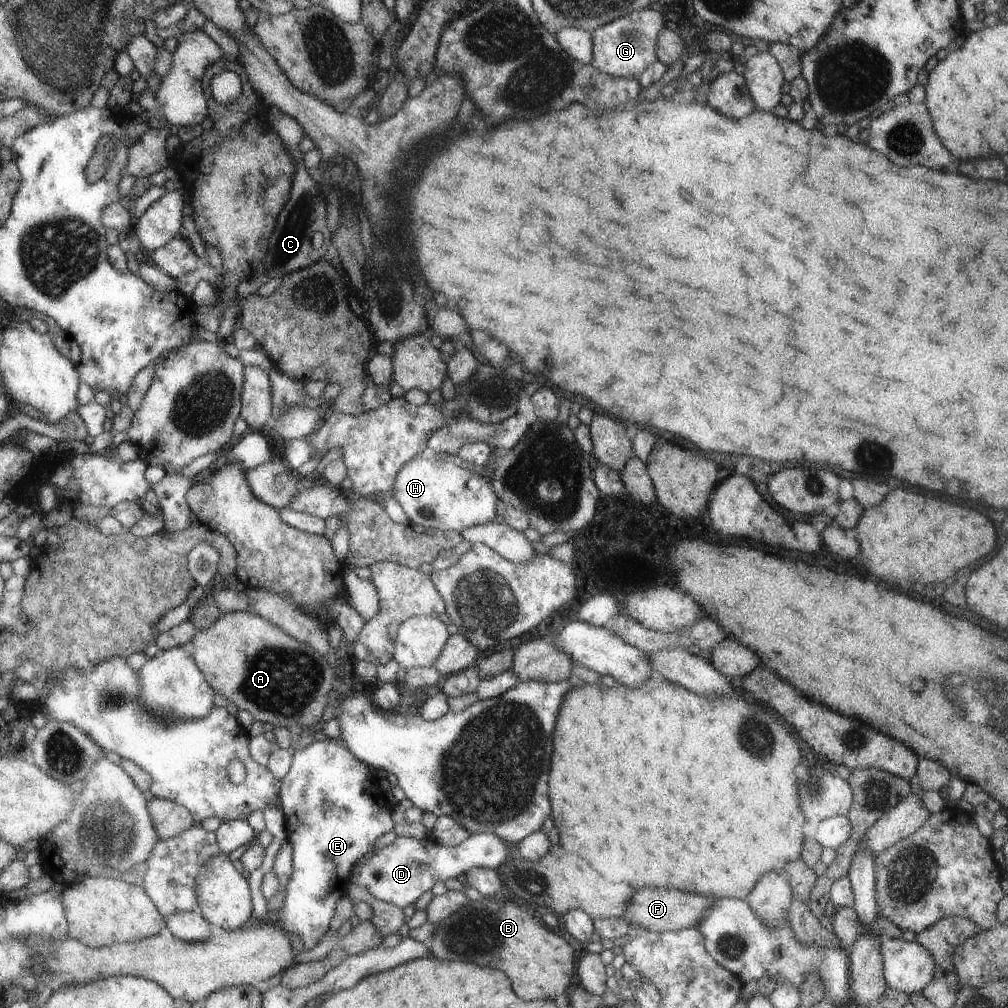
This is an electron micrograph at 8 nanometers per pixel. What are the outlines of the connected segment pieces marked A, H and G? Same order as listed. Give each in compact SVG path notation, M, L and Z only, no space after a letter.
M249 611L221 613L215 619L215 622L212 622L208 627L204 629L196 628L193 636L184 643L182 647L191 655L195 666L203 675L206 683L214 690L215 694L221 694L221 696L227 698L229 702L233 702L238 710L246 710L251 714L254 721L258 720L262 724L269 722L269 724L272 724L274 727L283 726L283 728L287 728L288 726L300 725L300 727L306 728L313 724L313 722L319 721L323 714L323 709L329 702L330 693L332 693L335 688L334 682L336 674L334 673L334 665L332 665L329 660L321 656L318 652L315 652L307 643L300 643L298 640L291 638L287 633L281 632L275 625L268 623L264 618Z
M425 453L408 460L395 473L392 484L393 498L401 506L409 522L435 531L457 531L474 524L486 523L495 518L495 493L485 476L466 470L451 461L442 459L441 454Z
M649 7L598 26L590 32L592 47L589 64L606 75L636 79L648 64L657 59L655 43L664 26L663 16Z

